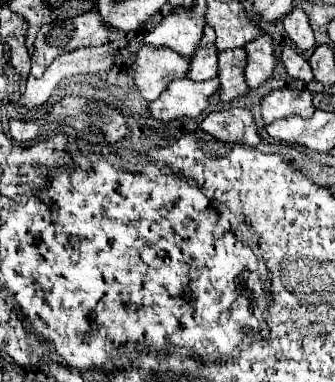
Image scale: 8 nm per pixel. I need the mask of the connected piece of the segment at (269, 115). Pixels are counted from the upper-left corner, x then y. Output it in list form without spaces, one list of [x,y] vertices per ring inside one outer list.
[[[306,88],[274,90],[262,100],[262,118],[266,124],[272,124],[274,120],[288,118],[288,116],[310,118],[314,112],[316,112],[316,106],[312,104],[312,92]]]

